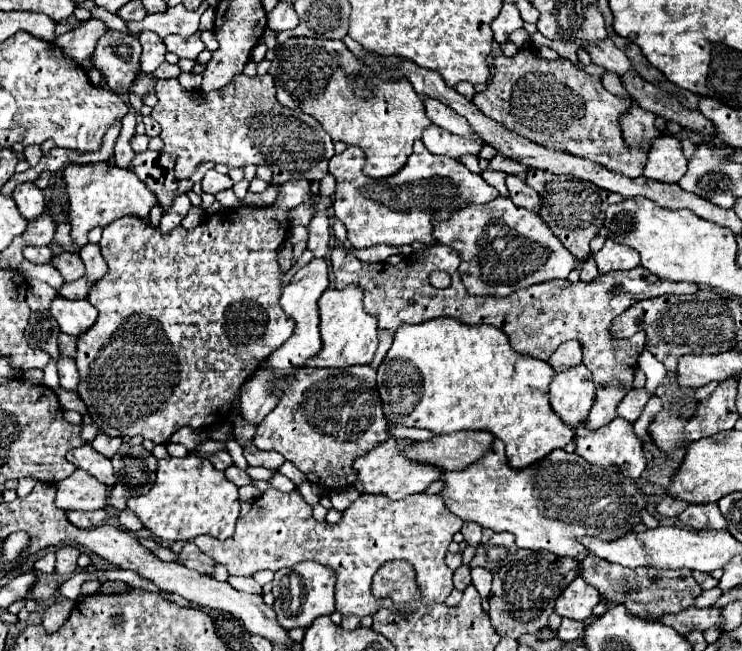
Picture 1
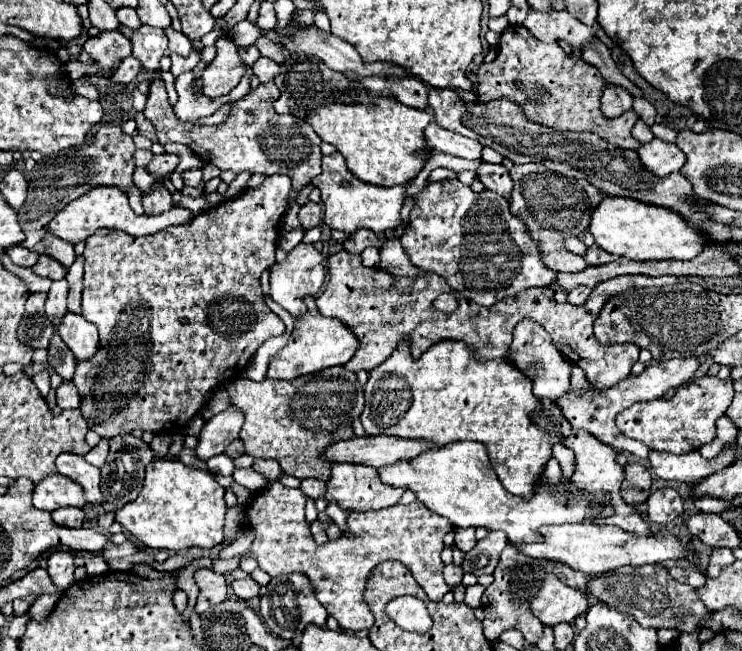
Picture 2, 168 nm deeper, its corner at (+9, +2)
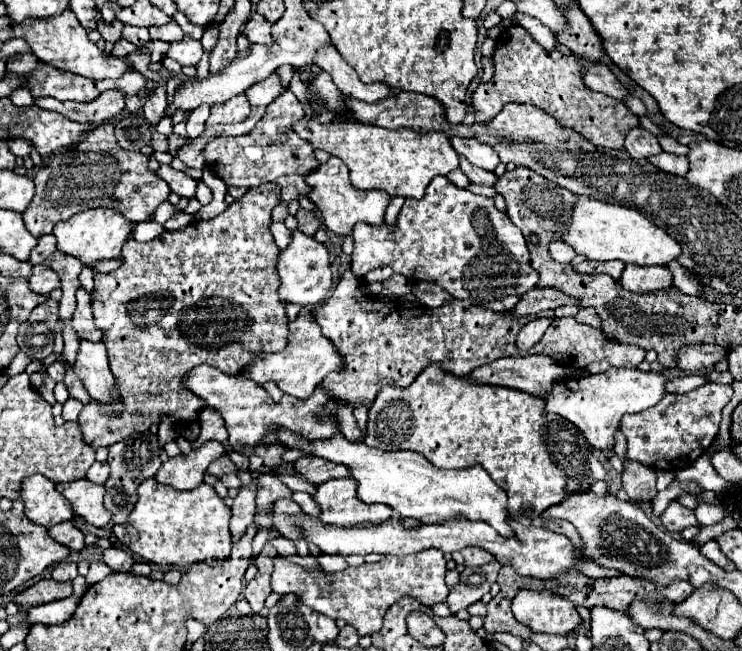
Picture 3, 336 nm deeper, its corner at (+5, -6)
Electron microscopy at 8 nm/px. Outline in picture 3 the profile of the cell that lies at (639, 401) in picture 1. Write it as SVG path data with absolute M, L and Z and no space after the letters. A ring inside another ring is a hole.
M608 369L606 373L578 377L578 379L560 379L556 387L548 395L544 395L546 411L562 415L570 423L574 423L584 437L590 441L592 449L612 449L614 447L614 433L620 425L620 419L626 413L640 413L652 405L656 405L666 389L666 377L660 373L642 373L638 369Z

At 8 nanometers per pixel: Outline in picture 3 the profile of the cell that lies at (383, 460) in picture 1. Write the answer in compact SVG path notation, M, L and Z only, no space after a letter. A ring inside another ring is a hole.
M352 477L330 479L316 487L312 495L316 505L320 507L322 523L352 527L358 523L382 523L392 517L392 509L388 505L366 505L356 497L356 481Z

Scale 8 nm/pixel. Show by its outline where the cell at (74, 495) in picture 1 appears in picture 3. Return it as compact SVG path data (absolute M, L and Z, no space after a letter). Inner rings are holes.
M28 475L22 483L20 497L26 517L42 527L52 527L74 517L70 503L56 491L54 483L44 475Z

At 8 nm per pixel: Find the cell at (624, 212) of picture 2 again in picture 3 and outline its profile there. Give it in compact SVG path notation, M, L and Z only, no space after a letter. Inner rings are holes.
M588 195L576 197L572 215L566 221L566 231L560 233L560 241L590 261L618 259L636 265L668 265L680 255L680 245L636 209L612 205Z

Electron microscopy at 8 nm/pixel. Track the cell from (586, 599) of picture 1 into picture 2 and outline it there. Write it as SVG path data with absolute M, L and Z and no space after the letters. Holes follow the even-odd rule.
M546 575L546 577L544 577L544 585L542 585L538 597L534 597L532 603L530 603L532 613L534 613L544 625L556 625L556 623L562 623L562 621L572 623L578 615L586 613L588 607L590 607L590 605L588 605L586 593L582 593L580 589L574 589L574 587L564 585L556 575Z

